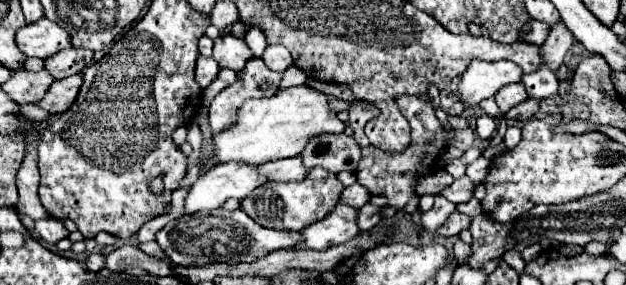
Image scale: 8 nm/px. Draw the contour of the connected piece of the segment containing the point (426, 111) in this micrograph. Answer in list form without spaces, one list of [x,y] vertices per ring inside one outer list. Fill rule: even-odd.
[[[403,95],[401,99],[397,99],[397,107],[399,107],[401,115],[411,125],[411,143],[401,153],[385,153],[385,151],[373,147],[371,143],[363,143],[363,127],[365,127],[367,121],[375,119],[375,113],[377,113],[377,107],[373,107],[373,103],[365,103],[365,101],[353,103],[351,109],[349,109],[349,125],[355,131],[353,139],[357,139],[357,143],[363,149],[361,163],[359,163],[357,171],[355,171],[357,181],[363,187],[367,187],[371,191],[371,195],[387,197],[389,205],[393,205],[393,207],[397,207],[401,211],[415,197],[417,181],[433,169],[433,161],[439,157],[439,153],[443,149],[457,147],[457,149],[467,151],[467,147],[473,145],[473,129],[467,125],[465,117],[449,117],[449,121],[451,121],[451,125],[455,129],[455,139],[449,139],[449,133],[441,127],[441,123],[439,123],[439,119],[437,119],[437,115],[435,115],[429,101],[423,101],[423,99],[413,97],[413,95]]]

